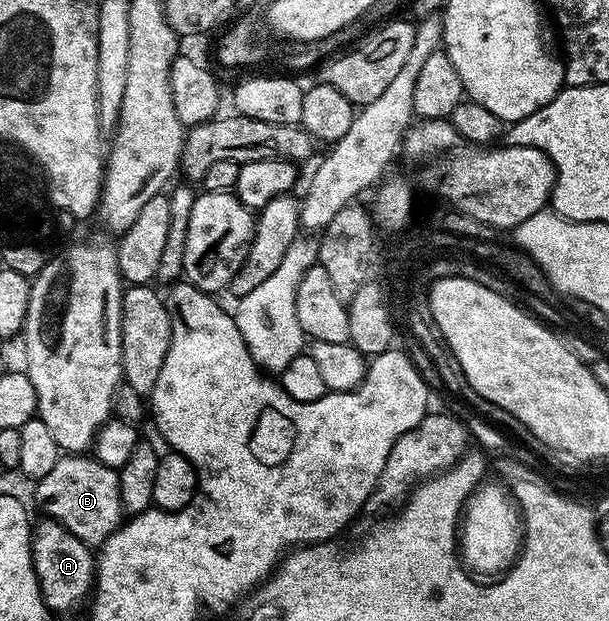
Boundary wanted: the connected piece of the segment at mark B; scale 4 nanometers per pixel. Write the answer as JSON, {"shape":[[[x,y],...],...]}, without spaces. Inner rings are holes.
{"shape":[[[64,455],[52,467],[49,475],[44,475],[34,486],[34,501],[43,510],[45,516],[59,521],[76,539],[80,539],[84,544],[91,547],[100,547],[106,540],[117,531],[119,525],[124,520],[122,504],[120,503],[120,479],[118,470],[112,467],[104,467],[92,455]]]}

